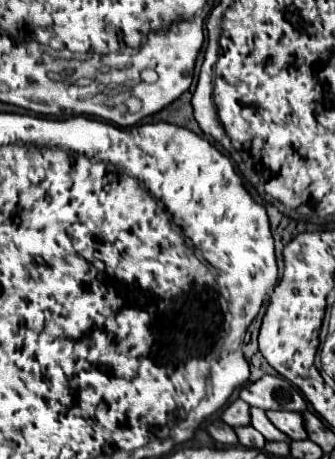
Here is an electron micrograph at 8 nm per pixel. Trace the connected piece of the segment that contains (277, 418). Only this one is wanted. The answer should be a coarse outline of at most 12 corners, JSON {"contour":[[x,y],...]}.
{"contour":[[273,412],[267,418],[291,440],[309,438],[301,412]]}

